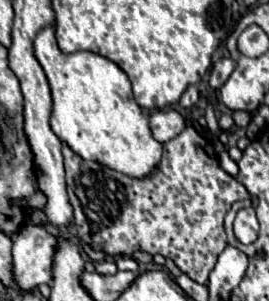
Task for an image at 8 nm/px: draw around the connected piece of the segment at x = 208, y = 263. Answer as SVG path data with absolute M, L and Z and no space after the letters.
M187 126L179 136L163 144L163 156L159 164L145 178L131 178L99 162L83 160L67 144L63 144L63 158L67 172L67 192L75 210L77 238L81 244L87 244L93 250L101 250L105 254L131 256L137 250L147 254L161 254L171 258L191 280L207 284L217 256L227 248L223 218L233 202L247 198L247 190L221 168L217 152L205 136L201 136L193 126Z

